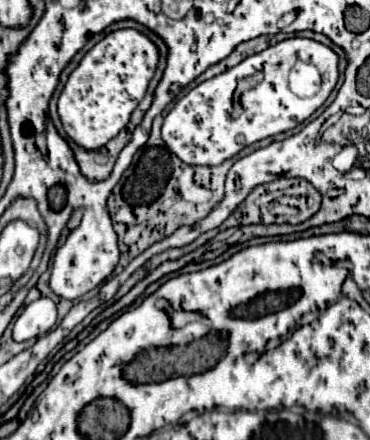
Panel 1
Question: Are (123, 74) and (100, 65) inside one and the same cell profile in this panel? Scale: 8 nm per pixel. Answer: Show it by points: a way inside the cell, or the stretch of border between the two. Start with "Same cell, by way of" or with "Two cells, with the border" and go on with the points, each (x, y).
Same cell, by way of (122, 72)

